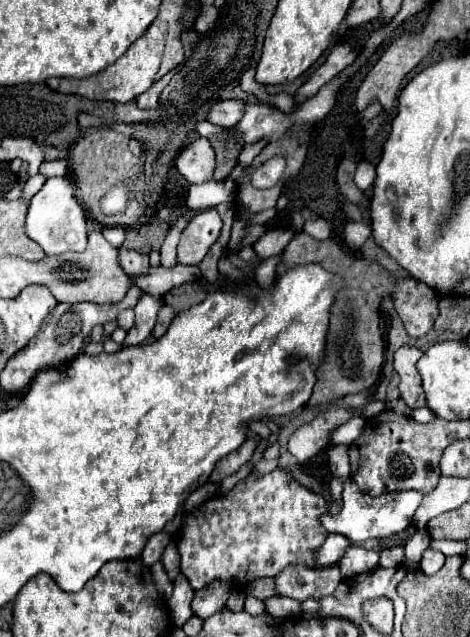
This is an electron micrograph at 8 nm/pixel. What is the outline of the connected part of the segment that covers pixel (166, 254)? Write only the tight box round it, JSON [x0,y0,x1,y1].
[161,209,195,267]

